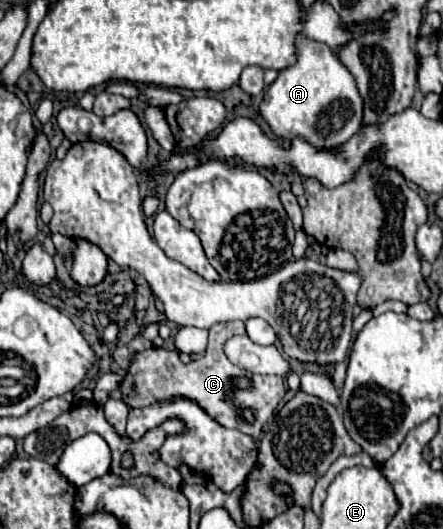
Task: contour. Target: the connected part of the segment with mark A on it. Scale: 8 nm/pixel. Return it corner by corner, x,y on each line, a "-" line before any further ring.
297,38
297,62
279,72
275,82
267,86
259,104
261,118
281,140
303,138
317,150
337,150
361,128
363,102
351,72
329,50
329,46

